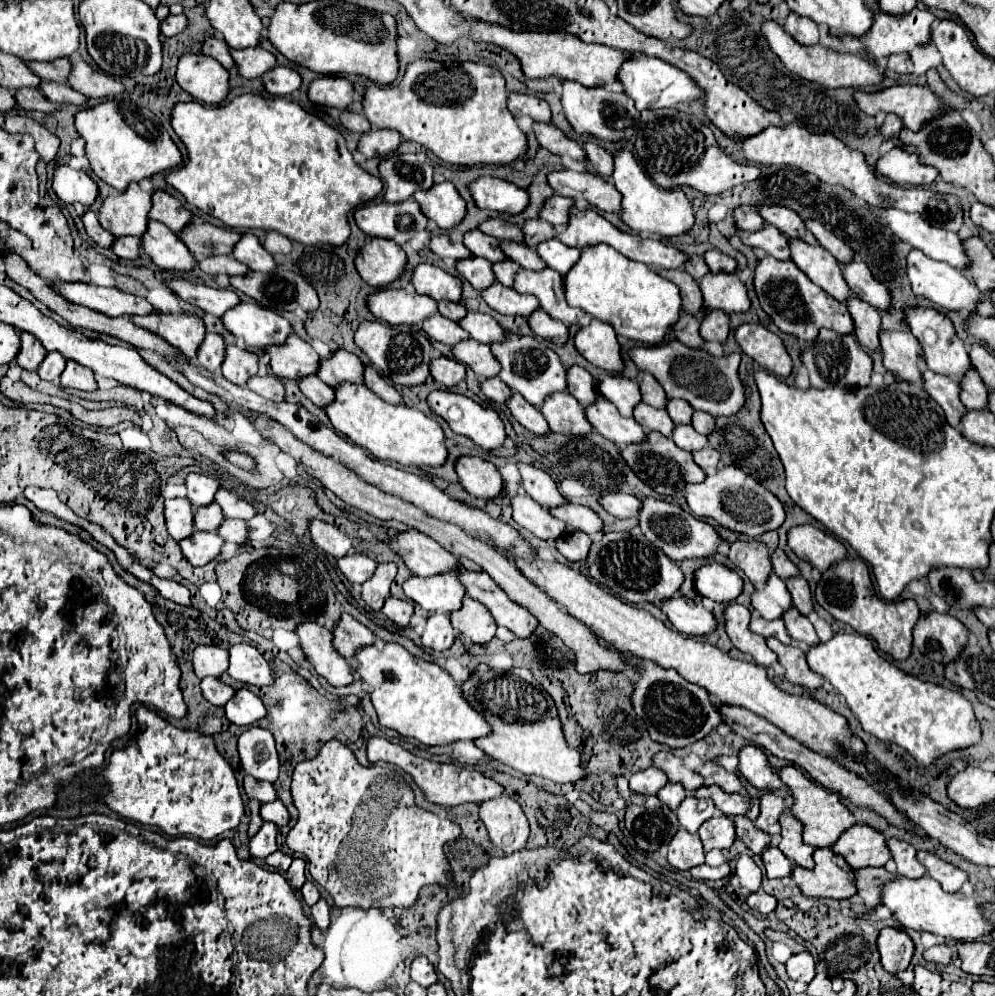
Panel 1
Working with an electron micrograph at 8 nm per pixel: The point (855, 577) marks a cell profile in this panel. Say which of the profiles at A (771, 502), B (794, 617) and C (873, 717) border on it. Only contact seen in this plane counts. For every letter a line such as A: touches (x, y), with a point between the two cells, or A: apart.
A: apart
B: apart
C: touches (869, 638)

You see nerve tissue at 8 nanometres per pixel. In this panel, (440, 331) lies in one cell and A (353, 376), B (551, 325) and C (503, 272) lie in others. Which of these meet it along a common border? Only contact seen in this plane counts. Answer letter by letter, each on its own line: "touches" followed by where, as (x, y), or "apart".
A: apart
B: apart
C: apart

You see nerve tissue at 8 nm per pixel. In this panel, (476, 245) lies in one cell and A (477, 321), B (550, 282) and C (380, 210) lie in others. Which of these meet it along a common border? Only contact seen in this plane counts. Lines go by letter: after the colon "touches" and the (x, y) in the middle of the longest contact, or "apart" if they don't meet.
A: apart
B: apart
C: apart

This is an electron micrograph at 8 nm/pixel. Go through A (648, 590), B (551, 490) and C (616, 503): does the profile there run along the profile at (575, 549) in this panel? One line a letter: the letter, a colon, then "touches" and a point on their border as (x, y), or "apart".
A: touches (589, 549)
B: apart
C: apart

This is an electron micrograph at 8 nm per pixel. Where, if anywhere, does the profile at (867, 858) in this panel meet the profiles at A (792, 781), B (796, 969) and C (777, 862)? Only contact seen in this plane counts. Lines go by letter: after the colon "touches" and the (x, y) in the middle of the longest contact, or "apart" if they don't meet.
A: touches (842, 832)
B: apart
C: apart

